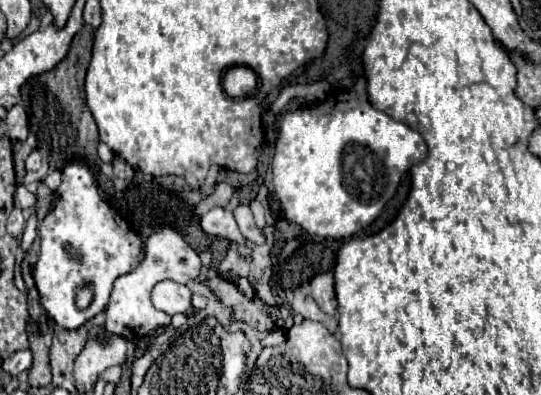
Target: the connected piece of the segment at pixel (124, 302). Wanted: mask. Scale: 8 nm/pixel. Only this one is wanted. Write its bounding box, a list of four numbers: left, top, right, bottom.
[106,228,200,340]

